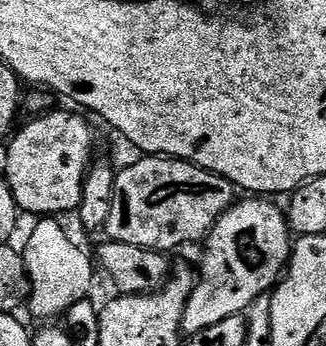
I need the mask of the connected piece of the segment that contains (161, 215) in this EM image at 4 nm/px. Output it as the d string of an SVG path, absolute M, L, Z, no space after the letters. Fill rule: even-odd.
M138 157L131 167L116 175L116 202L108 217L104 231L113 242L146 247L149 251L171 253L185 243L205 240L221 215L236 202L236 188L224 177L213 175L194 163L169 157Z

